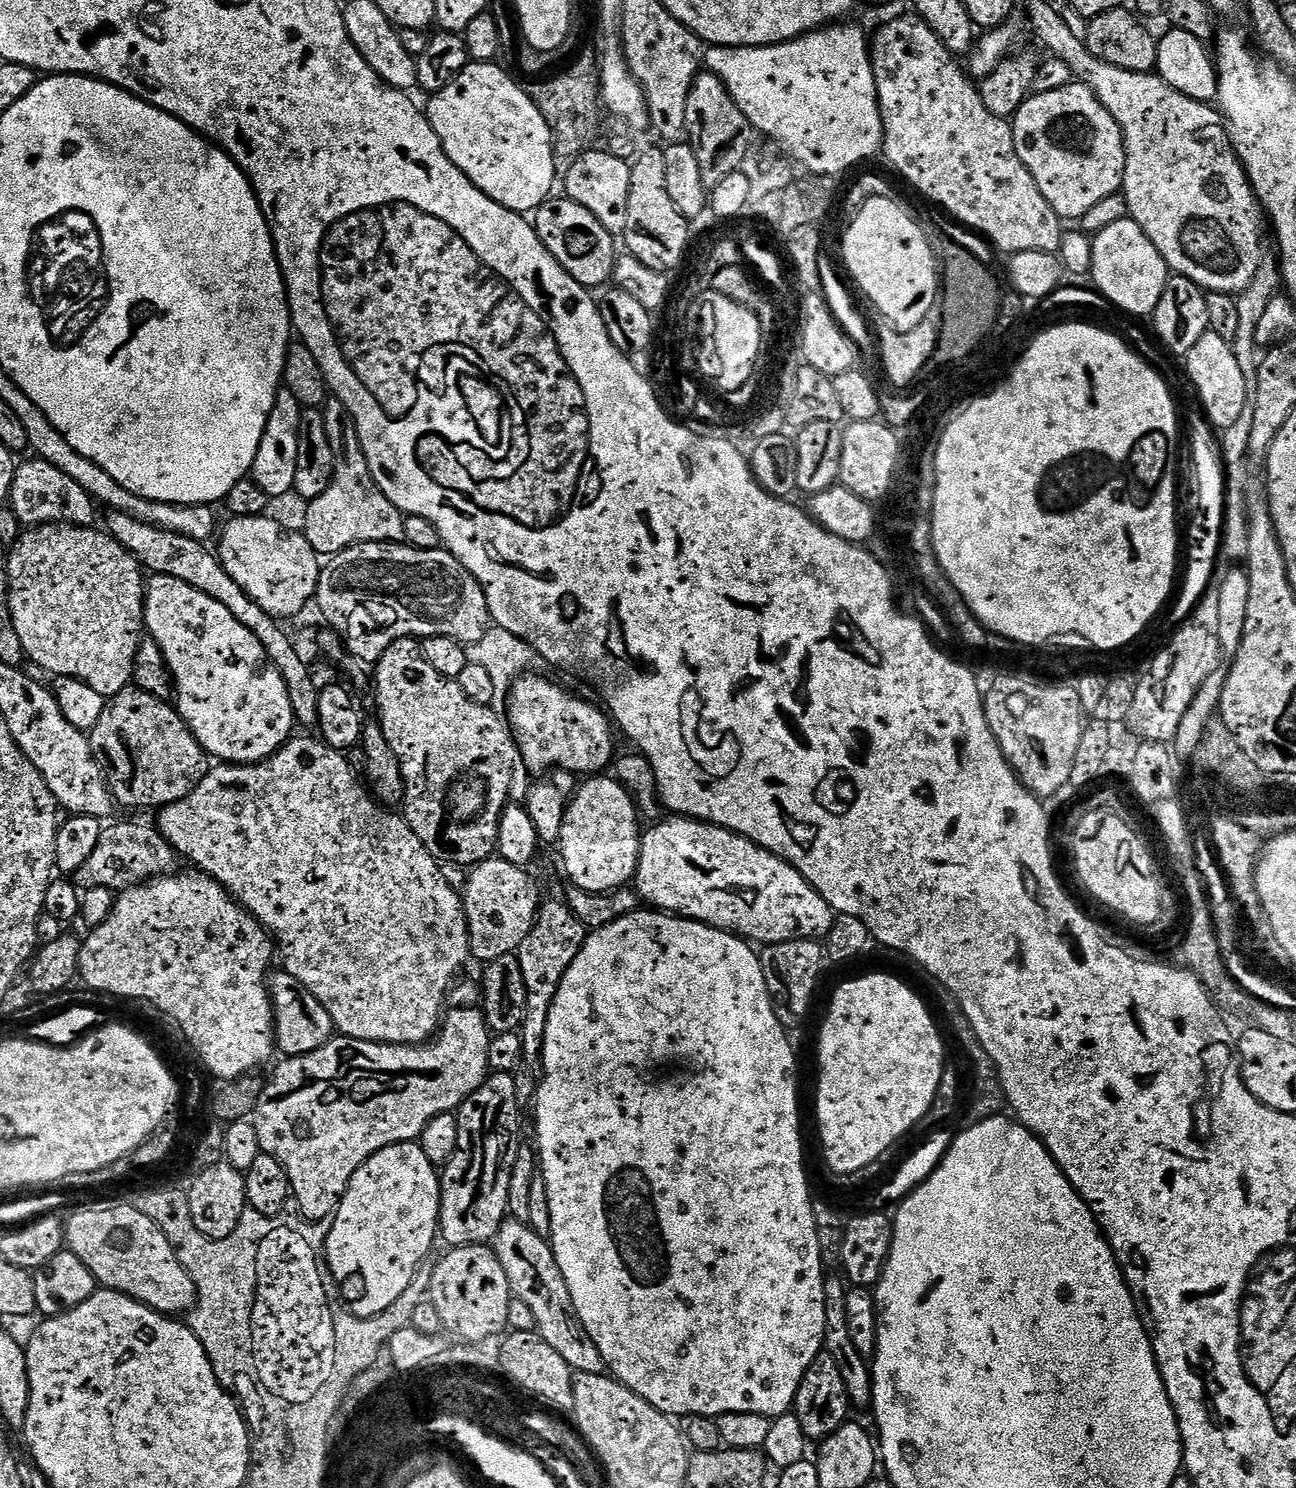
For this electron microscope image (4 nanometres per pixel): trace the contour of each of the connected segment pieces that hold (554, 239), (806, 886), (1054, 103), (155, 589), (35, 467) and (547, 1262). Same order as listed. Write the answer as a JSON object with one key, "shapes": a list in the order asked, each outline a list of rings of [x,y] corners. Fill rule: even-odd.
{"shapes":[[[[549,198],[534,213],[534,227],[538,238],[550,250],[552,257],[579,282],[589,290],[603,289],[612,279],[612,271],[618,259],[617,241],[578,202],[567,198]],[[605,283],[605,284],[604,284]],[[604,284],[604,285],[603,285]]],[[[672,814],[667,818],[669,820],[654,825],[649,832],[647,829],[640,838],[634,889],[648,903],[645,905],[682,916],[685,920],[696,920],[700,924],[720,928],[760,946],[791,940],[819,941],[827,937],[834,919],[832,907],[797,868],[728,828],[693,820],[690,816]]],[[[1071,82],[1064,88],[1030,95],[1010,123],[1018,158],[1022,158],[1026,170],[1030,170],[1034,182],[1038,182],[1038,190],[1042,190],[1046,202],[1050,202],[1061,221],[1079,221],[1080,216],[1098,206],[1102,198],[1115,196],[1123,189],[1126,166],[1124,135],[1110,110],[1102,106],[1087,84]]],[[[153,575],[147,581],[144,594],[144,627],[147,635],[154,642],[158,642],[164,655],[164,661],[168,664],[174,685],[174,707],[194,734],[194,738],[198,738],[198,742],[204,747],[204,751],[208,753],[209,757],[226,764],[257,764],[273,756],[283,744],[293,739],[292,728],[294,729],[296,724],[296,715],[292,713],[290,694],[286,694],[286,682],[282,678],[282,674],[278,674],[278,670],[270,662],[262,642],[258,642],[258,638],[254,638],[254,634],[250,630],[246,630],[246,626],[242,626],[242,622],[238,622],[238,618],[234,618],[234,614],[230,614],[230,610],[226,610],[226,606],[222,606],[222,602],[210,598],[210,594],[202,594],[202,590],[194,590],[194,586],[186,586],[186,582],[182,582],[178,578]]],[[[31,458],[23,464],[17,463],[14,482],[12,483],[12,494],[10,507],[18,517],[21,525],[43,526],[45,524],[71,524],[75,523],[77,528],[87,528],[95,525],[96,511],[98,505],[74,478],[62,474],[58,466],[50,466],[50,462],[39,458]]],[[[504,1220],[494,1241],[494,1251],[506,1278],[512,1287],[515,1299],[526,1302],[534,1313],[536,1331],[542,1339],[566,1360],[576,1374],[605,1375],[604,1359],[598,1354],[598,1346],[586,1334],[578,1314],[574,1310],[574,1298],[566,1287],[566,1278],[558,1270],[558,1262],[552,1253],[551,1243],[545,1237],[534,1234],[534,1230],[523,1220]]]]}

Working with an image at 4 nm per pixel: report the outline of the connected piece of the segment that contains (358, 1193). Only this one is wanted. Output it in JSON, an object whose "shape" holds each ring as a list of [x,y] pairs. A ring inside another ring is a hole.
{"shape":[[[409,1142],[406,1144],[391,1144],[382,1150],[378,1150],[373,1156],[367,1160],[362,1166],[358,1166],[358,1170],[354,1174],[354,1178],[350,1178],[350,1186],[346,1190],[346,1194],[340,1200],[340,1207],[336,1209],[333,1218],[333,1228],[329,1232],[328,1240],[325,1242],[323,1255],[326,1257],[327,1271],[332,1274],[337,1281],[352,1280],[357,1276],[364,1283],[364,1293],[350,1305],[350,1311],[356,1316],[376,1316],[382,1314],[388,1307],[393,1306],[401,1297],[402,1292],[406,1290],[414,1278],[415,1272],[419,1268],[419,1264],[423,1262],[429,1253],[433,1251],[432,1243],[437,1243],[438,1229],[440,1226],[440,1177],[438,1169],[430,1162],[430,1158],[426,1158],[426,1154],[422,1154],[419,1143]]]}

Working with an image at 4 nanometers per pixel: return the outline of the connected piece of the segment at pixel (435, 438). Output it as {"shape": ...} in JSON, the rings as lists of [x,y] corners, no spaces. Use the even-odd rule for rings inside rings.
{"shape":[[[386,204],[382,208],[368,208],[356,216],[356,220],[348,220],[348,224],[340,224],[332,236],[328,236],[328,248],[324,248],[324,292],[328,292],[328,312],[332,312],[332,320],[336,320],[334,330],[340,339],[340,348],[345,358],[352,363],[354,374],[378,398],[378,406],[390,414],[390,418],[403,421],[407,412],[412,412],[416,404],[428,404],[440,396],[440,388],[432,384],[432,375],[441,372],[446,379],[468,380],[468,384],[456,384],[452,388],[452,408],[456,413],[448,421],[432,420],[428,428],[432,433],[426,436],[426,444],[432,449],[419,453],[420,465],[430,474],[438,486],[447,488],[449,493],[459,494],[467,498],[475,507],[486,512],[497,512],[508,516],[523,528],[548,528],[551,524],[559,524],[574,507],[572,499],[576,496],[576,487],[580,484],[580,475],[584,472],[584,463],[590,460],[588,447],[588,411],[586,398],[582,394],[582,386],[574,378],[566,358],[560,353],[560,347],[545,317],[540,316],[529,304],[521,300],[491,268],[487,268],[474,250],[466,246],[466,242],[446,222],[426,214],[409,204]]]}

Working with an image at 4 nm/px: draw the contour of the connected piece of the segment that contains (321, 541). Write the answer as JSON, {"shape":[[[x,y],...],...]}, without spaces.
{"shape":[[[332,398],[322,408],[326,422],[326,438],[330,438],[330,450],[336,455],[334,474],[328,489],[318,498],[307,501],[302,531],[306,542],[321,558],[329,558],[358,543],[386,543],[404,540],[404,516],[382,494],[370,474],[366,454],[358,442],[358,430],[354,418]]]}

